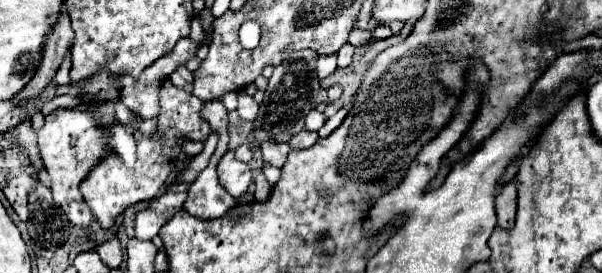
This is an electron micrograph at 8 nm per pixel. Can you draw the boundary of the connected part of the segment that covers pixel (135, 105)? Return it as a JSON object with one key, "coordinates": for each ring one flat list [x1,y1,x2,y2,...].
{"coordinates":[[183,38,177,42,171,54,165,54,163,58,159,58,159,62,151,64,147,70,143,70,139,78,123,76,119,82,121,102,141,118,155,118,159,114,157,104,159,80,169,76,179,64,185,64,189,58,193,58,197,48,199,44,191,42,189,38]]}

